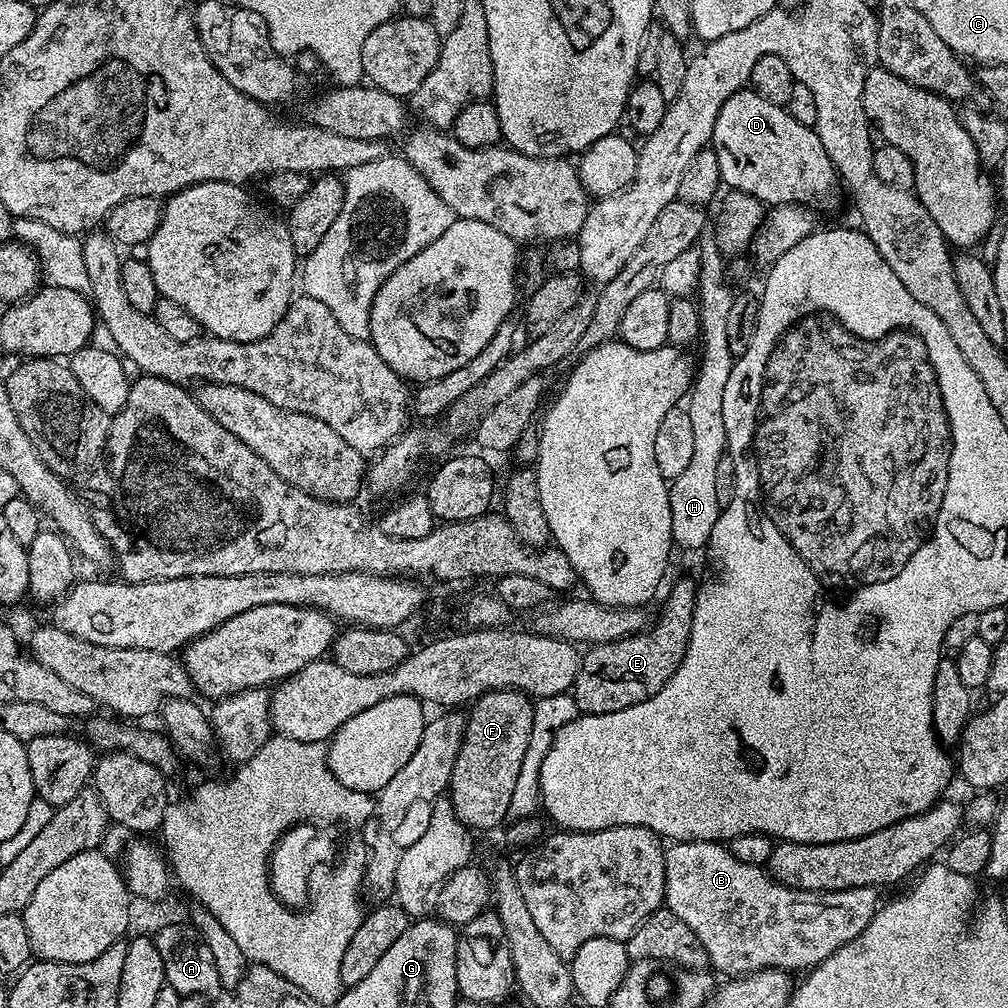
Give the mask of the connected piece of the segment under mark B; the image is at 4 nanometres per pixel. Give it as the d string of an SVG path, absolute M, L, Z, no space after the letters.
M682 840L669 843L664 853L664 861L666 862L664 904L671 912L678 914L678 918L682 918L682 922L686 922L686 926L690 926L690 930L694 930L694 934L698 934L698 942L702 942L702 946L706 946L709 965L713 969L716 967L718 971L725 972L726 975L724 976L728 978L748 976L756 971L764 971L767 968L785 970L804 968L803 970L811 970L826 958L830 958L830 954L834 954L842 946L846 946L846 942L858 938L858 934L862 934L862 930L866 930L866 926L874 918L878 907L878 899L876 900L878 892L875 888L851 888L850 890L834 890L833 892L807 892L802 889L778 886L776 880L761 865L738 862L738 858L734 858L734 854L730 854L727 846L714 840Z

